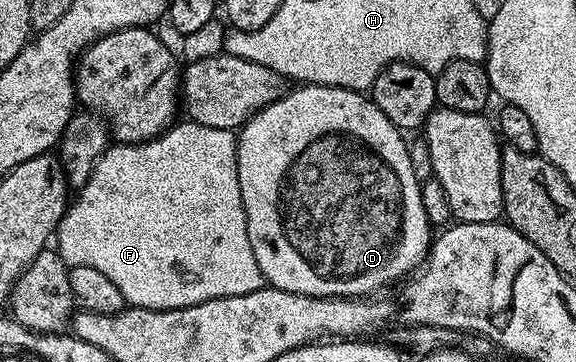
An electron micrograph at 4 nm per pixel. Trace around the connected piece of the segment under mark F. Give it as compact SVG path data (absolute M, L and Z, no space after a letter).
M185 119L182 125L174 123L165 132L150 141L136 143L113 143L98 159L85 186L72 198L61 222L57 225L55 248L70 267L95 267L107 275L119 291L123 291L126 302L138 309L182 309L211 299L223 299L231 295L247 295L262 288L263 278L259 263L255 263L255 251L251 251L251 235L247 235L247 215L243 211L243 199L239 195L239 171L237 170L237 138L234 130L201 126Z

